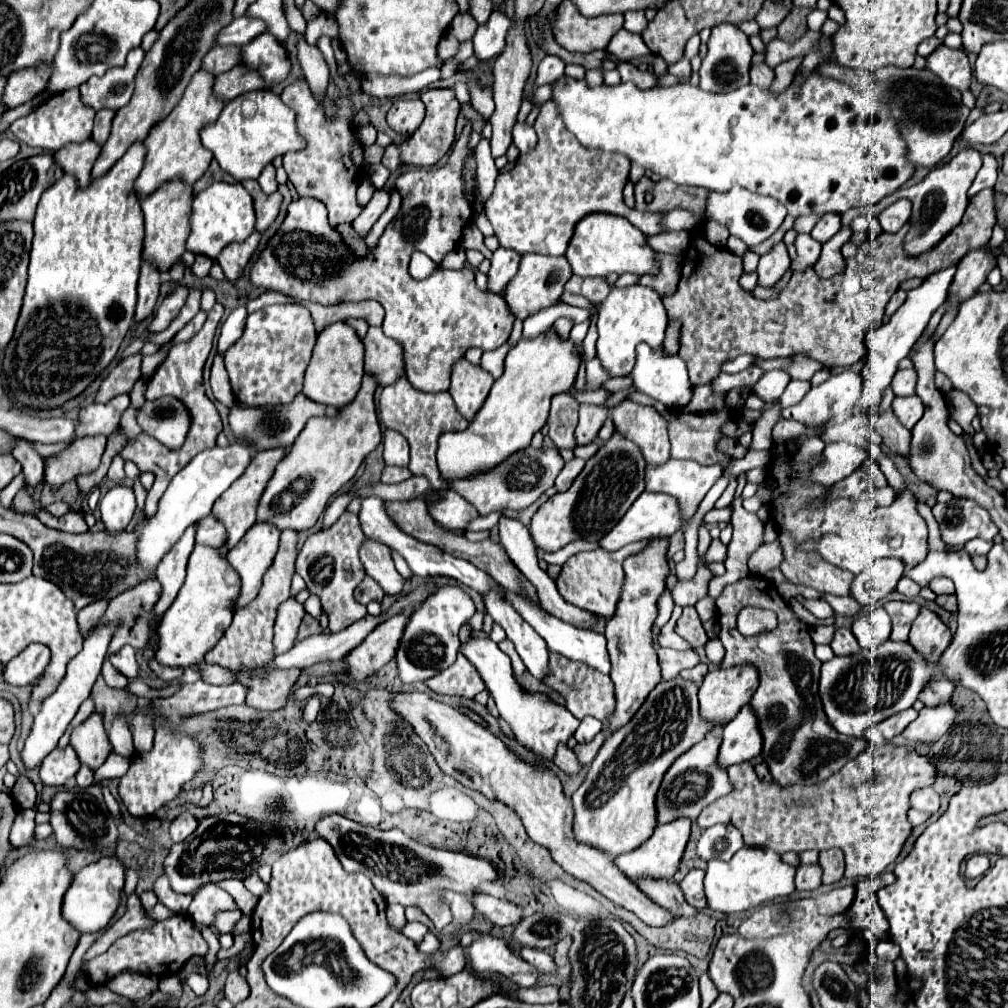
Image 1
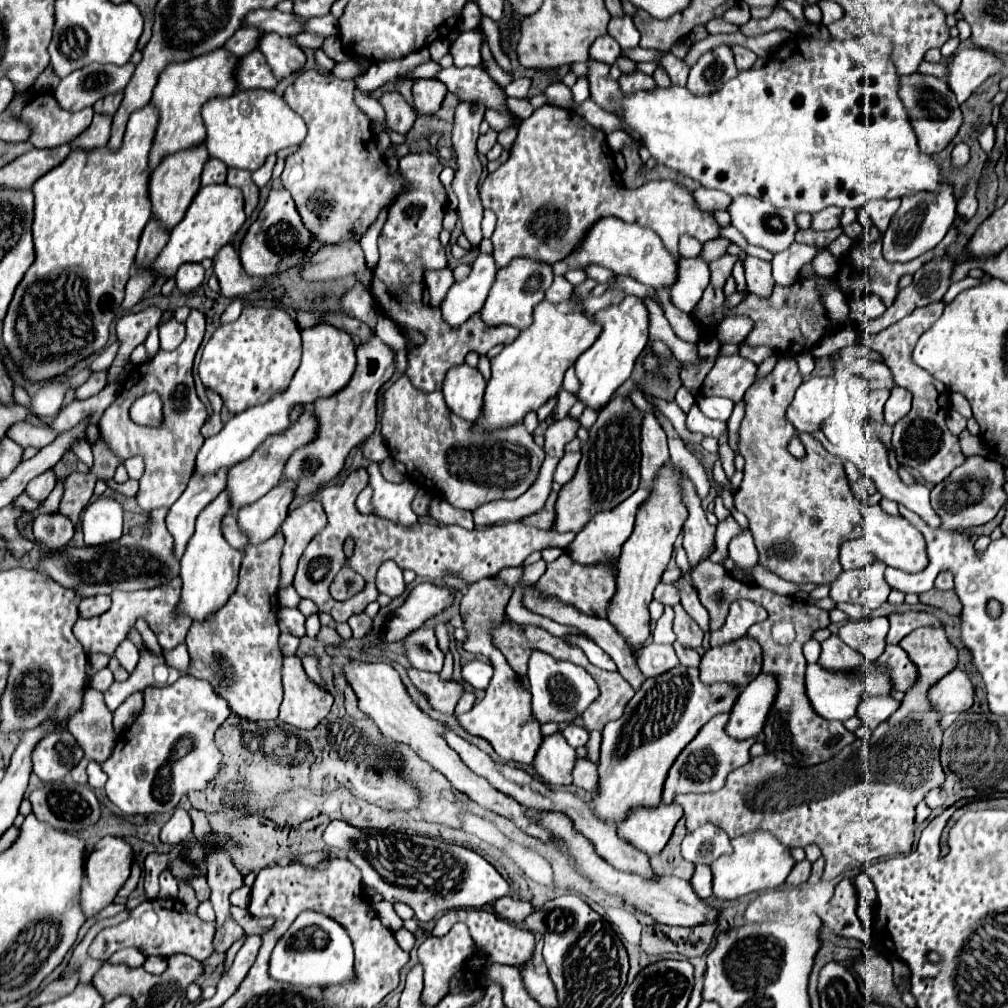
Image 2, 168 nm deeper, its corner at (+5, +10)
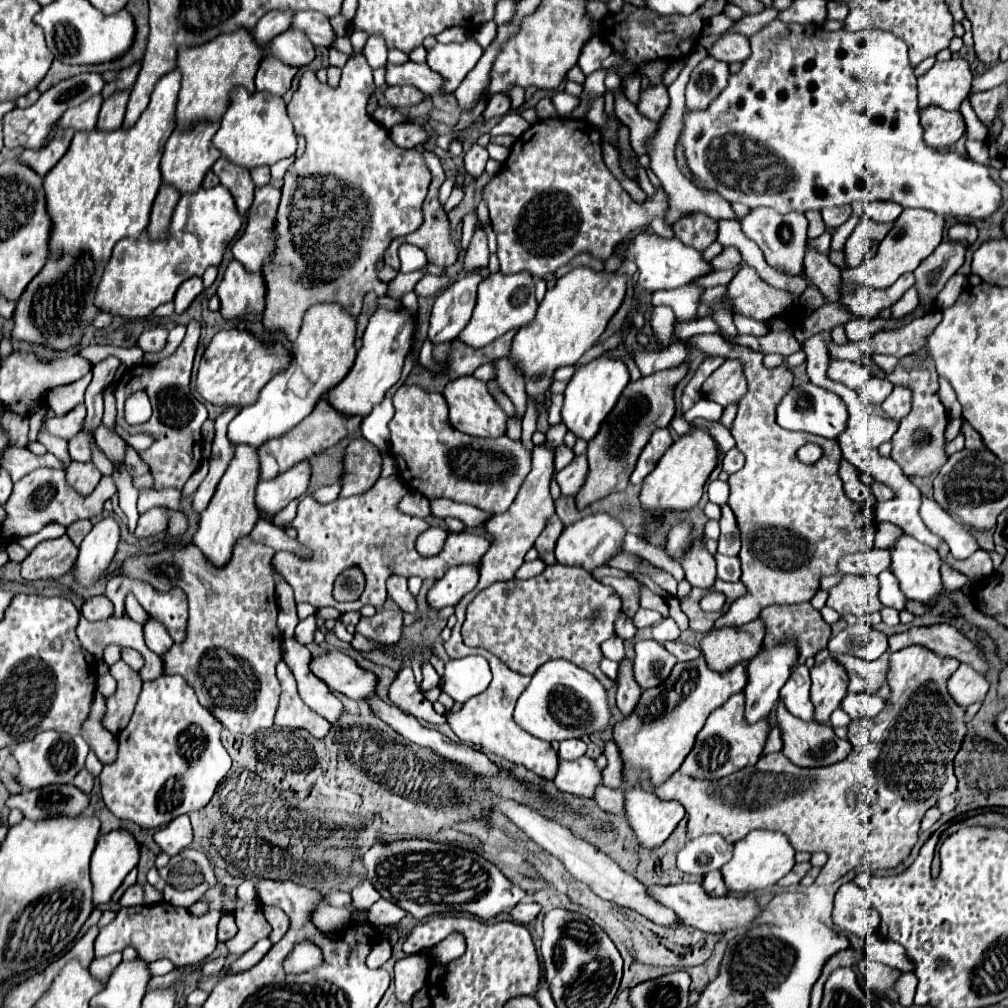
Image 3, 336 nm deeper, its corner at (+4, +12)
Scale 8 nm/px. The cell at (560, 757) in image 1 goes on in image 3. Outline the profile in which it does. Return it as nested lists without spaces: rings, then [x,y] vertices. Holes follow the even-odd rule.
[[[597,786],[597,794],[593,796],[595,802],[599,804],[601,810],[609,812],[609,814],[623,814],[623,804],[625,804],[625,796],[623,790],[617,788],[607,788],[607,786]]]

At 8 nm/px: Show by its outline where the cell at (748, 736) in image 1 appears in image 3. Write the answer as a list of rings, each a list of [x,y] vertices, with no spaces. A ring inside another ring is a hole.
[[[781,644],[773,648],[763,648],[747,666],[747,686],[743,690],[745,694],[745,722],[755,724],[763,718],[769,718],[777,700],[779,700],[779,690],[791,676],[791,664],[797,658],[797,650],[793,644]]]

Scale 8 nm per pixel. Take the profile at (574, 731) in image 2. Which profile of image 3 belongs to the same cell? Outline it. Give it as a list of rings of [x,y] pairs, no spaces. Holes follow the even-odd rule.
[[[569,738],[569,740],[559,744],[559,756],[563,760],[575,760],[575,758],[583,756],[585,750],[587,750],[587,746],[585,746],[585,742],[581,738]]]

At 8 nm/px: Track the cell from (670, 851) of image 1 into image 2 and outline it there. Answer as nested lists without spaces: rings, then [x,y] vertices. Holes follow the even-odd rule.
[[[678,804],[632,808],[628,816],[618,824],[618,832],[642,852],[656,854],[664,848],[680,818],[682,808]]]

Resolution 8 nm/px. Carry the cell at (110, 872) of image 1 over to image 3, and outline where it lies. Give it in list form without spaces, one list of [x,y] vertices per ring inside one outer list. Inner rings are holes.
[[[113,830],[99,838],[91,856],[91,884],[95,906],[107,904],[123,878],[139,862],[139,844],[125,830]]]

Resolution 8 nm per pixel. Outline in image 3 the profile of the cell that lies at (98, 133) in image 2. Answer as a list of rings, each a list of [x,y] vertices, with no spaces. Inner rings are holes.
[[[115,92],[113,96],[109,96],[103,102],[101,112],[99,112],[99,118],[97,118],[97,130],[111,132],[111,130],[121,128],[127,98],[129,98],[129,92]]]

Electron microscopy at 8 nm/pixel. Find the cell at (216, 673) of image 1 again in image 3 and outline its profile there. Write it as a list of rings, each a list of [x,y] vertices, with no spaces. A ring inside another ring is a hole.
[[[149,618],[145,622],[145,644],[149,650],[153,650],[155,654],[165,654],[165,650],[169,650],[173,646],[173,638],[169,638],[169,632],[165,630],[165,626],[153,618]]]

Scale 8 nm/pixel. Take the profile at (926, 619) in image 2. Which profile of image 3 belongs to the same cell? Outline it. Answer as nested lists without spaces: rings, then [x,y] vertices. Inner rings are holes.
[[[933,624],[933,626],[913,626],[905,632],[889,636],[891,652],[901,650],[911,644],[921,644],[941,656],[953,656],[959,662],[973,666],[977,672],[987,670],[987,662],[973,642],[969,642],[959,630],[949,624]]]

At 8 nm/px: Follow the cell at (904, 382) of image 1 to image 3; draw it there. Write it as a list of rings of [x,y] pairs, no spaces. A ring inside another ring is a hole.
[[[833,360],[829,366],[829,378],[837,380],[841,384],[845,384],[847,388],[859,388],[867,382],[867,378],[871,376],[869,370],[861,364],[853,364],[851,360]]]

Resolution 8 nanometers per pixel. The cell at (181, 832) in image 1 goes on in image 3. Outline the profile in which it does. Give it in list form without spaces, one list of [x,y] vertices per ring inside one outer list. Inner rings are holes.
[[[185,814],[185,816],[179,816],[179,818],[171,820],[165,828],[161,828],[161,830],[155,832],[153,840],[169,856],[175,856],[177,852],[181,852],[183,848],[187,848],[193,842],[193,830],[191,830],[189,816]]]

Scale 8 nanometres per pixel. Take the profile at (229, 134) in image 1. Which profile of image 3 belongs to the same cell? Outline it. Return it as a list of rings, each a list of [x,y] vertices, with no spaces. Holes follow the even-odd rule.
[[[237,86],[231,90],[227,112],[221,116],[221,126],[213,136],[215,148],[223,152],[233,164],[245,168],[271,166],[281,158],[293,156],[297,150],[297,134],[287,116],[287,104],[281,96],[269,92],[249,94],[245,88]]]

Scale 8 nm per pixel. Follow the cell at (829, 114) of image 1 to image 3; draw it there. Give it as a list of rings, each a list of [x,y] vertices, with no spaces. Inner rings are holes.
[[[773,20],[761,32],[757,32],[751,40],[753,54],[743,62],[741,72],[729,78],[727,88],[709,104],[705,110],[693,110],[683,114],[683,130],[679,134],[679,144],[685,152],[687,164],[701,182],[721,194],[729,202],[741,202],[745,206],[769,206],[756,208],[775,208],[777,212],[785,214],[791,210],[807,212],[807,210],[823,210],[831,206],[845,206],[855,200],[891,200],[901,204],[903,208],[927,208],[941,216],[971,216],[971,218],[987,218],[1001,202],[1001,188],[991,180],[987,166],[977,164],[973,160],[961,158],[953,152],[937,152],[923,142],[923,130],[919,124],[919,108],[917,108],[917,78],[909,64],[907,44],[889,34],[885,30],[861,30],[861,32],[847,32],[835,30],[825,32],[819,26],[803,26],[803,24],[785,24],[781,20]]]

